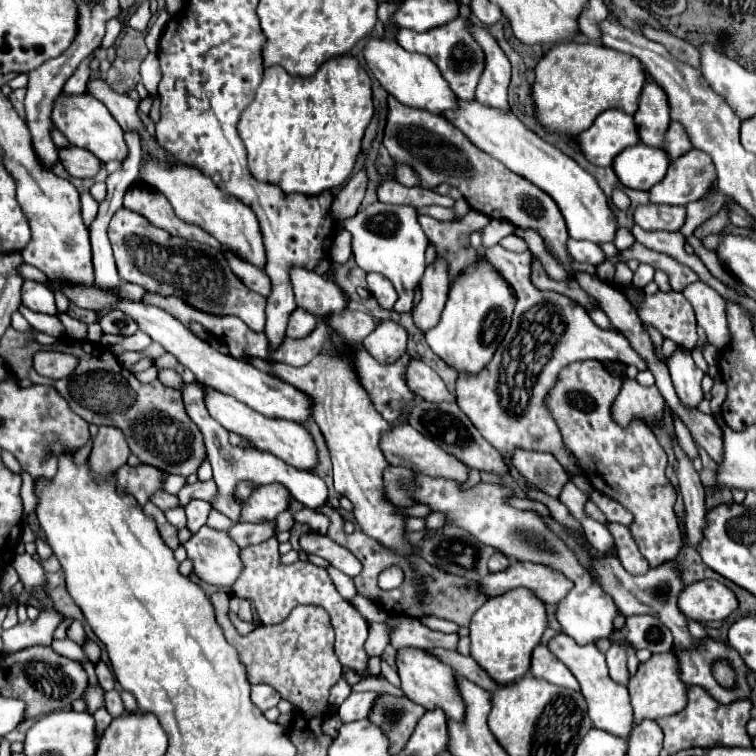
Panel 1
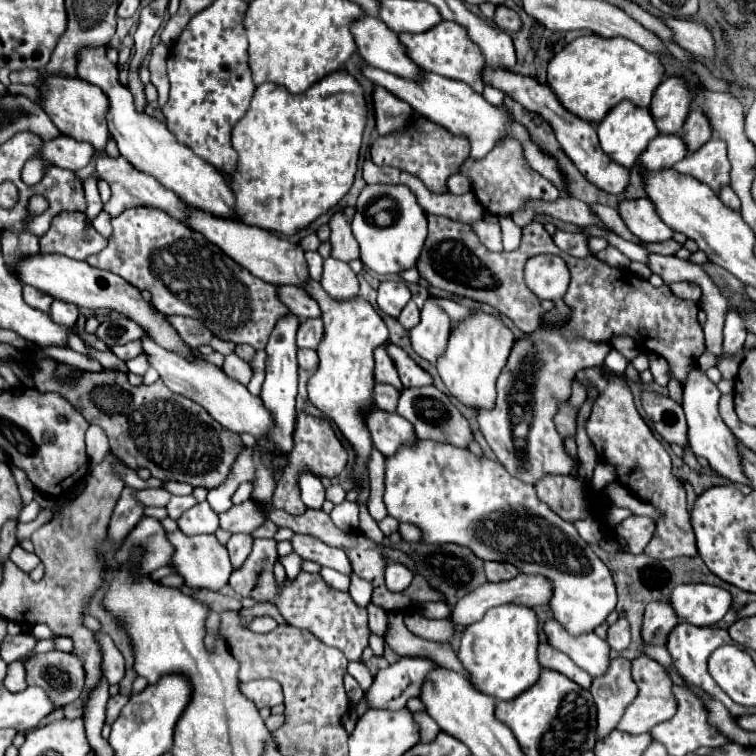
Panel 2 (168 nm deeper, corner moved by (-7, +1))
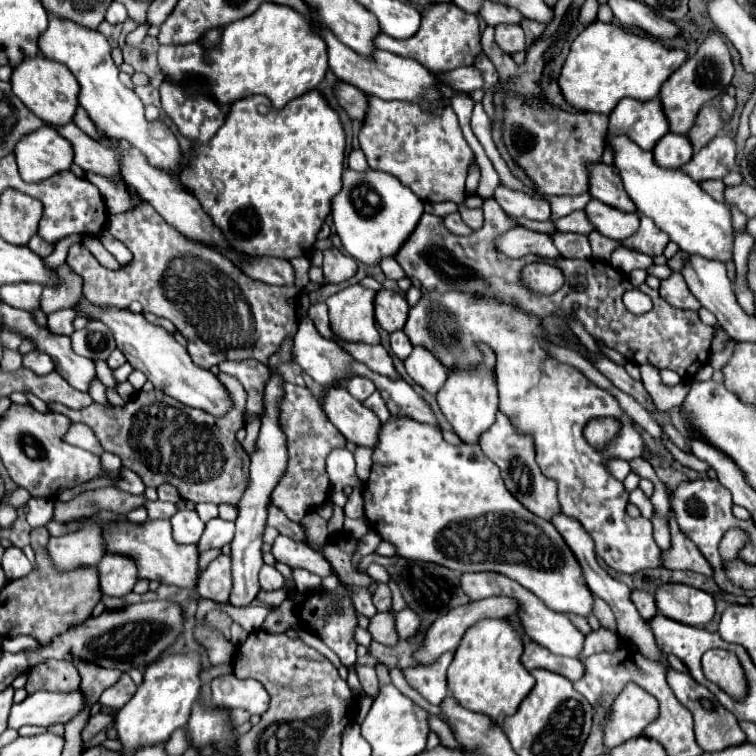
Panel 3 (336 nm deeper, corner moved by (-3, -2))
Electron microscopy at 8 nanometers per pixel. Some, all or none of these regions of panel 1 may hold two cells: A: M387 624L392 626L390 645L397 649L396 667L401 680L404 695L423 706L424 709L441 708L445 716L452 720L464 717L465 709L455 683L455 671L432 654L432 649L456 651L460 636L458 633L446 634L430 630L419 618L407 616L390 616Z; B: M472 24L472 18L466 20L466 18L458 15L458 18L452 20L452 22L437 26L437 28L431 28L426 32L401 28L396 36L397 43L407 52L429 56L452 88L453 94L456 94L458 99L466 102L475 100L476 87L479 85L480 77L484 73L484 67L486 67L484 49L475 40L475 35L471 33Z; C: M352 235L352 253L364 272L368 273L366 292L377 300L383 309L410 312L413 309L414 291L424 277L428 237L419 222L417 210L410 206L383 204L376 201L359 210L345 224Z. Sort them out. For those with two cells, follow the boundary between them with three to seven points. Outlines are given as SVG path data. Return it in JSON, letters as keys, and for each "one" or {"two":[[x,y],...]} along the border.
{"A":{"two":[[397,649],[401,646],[417,646],[431,651]]},"B":"one","C":{"two":[[368,273],[371,271],[381,273],[392,284],[396,293],[393,308]]}}

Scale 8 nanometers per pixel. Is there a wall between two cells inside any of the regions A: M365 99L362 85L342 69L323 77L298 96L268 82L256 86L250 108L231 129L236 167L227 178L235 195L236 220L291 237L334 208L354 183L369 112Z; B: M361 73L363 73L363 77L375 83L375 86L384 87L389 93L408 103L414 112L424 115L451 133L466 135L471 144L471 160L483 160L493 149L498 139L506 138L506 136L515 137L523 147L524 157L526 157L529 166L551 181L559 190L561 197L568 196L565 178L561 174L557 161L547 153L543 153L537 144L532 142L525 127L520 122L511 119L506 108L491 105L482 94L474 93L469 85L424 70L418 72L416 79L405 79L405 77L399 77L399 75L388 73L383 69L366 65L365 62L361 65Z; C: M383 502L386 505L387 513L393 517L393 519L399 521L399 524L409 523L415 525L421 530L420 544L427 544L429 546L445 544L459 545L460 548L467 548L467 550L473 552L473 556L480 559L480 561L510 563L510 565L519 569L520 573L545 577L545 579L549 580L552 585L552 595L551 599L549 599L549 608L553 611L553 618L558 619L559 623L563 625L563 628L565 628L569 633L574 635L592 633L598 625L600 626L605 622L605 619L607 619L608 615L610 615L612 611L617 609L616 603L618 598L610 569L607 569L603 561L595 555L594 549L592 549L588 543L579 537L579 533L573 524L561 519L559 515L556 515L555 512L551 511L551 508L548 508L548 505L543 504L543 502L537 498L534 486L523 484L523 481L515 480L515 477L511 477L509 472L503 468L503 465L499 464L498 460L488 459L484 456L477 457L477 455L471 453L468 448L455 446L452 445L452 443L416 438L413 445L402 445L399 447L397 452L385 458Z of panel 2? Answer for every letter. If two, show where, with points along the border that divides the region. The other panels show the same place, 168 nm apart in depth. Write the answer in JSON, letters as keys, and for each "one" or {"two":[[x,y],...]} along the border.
{"A":"one","B":"one","C":"one"}

